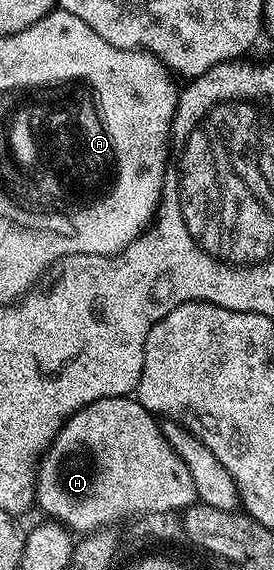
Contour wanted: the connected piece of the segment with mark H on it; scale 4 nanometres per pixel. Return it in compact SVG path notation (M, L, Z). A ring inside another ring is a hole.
M109 397L101 401L93 401L88 407L81 408L72 418L64 422L63 427L57 433L57 437L52 441L50 447L43 452L43 457L39 461L37 474L35 476L35 503L44 511L48 520L62 523L68 531L72 533L96 533L104 529L111 529L114 523L119 523L122 519L131 519L134 515L143 515L139 517L150 517L157 513L166 511L182 512L184 509L192 506L196 502L195 490L193 489L193 477L189 477L189 469L185 469L185 461L173 453L169 441L165 441L163 428L160 420L146 411L140 405L139 400L134 397Z

